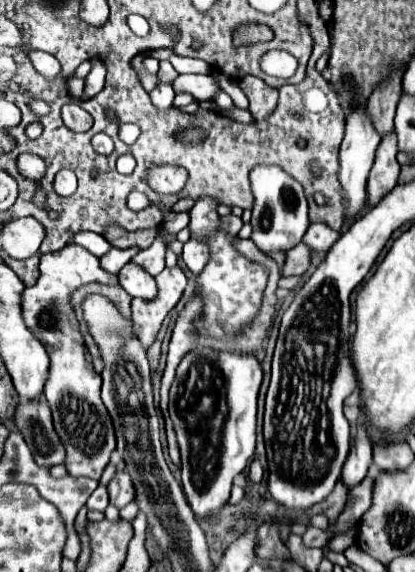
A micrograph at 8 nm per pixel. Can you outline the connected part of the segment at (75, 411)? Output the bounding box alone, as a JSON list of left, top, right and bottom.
[22,243,118,479]

